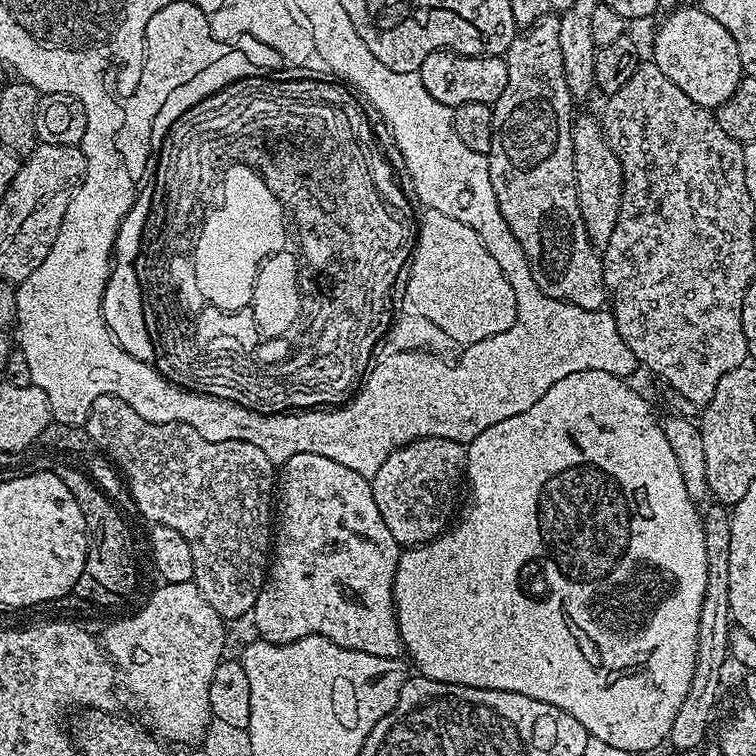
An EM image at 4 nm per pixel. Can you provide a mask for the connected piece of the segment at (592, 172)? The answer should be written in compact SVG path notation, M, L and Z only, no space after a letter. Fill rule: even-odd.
M584 112L573 119L572 145L574 146L574 174L578 186L578 210L582 210L582 222L586 226L586 234L592 239L593 248L603 250L610 242L610 234L614 234L614 226L618 226L618 214L622 206L622 190L624 189L622 166L614 150L608 145L599 115L591 116L590 113Z

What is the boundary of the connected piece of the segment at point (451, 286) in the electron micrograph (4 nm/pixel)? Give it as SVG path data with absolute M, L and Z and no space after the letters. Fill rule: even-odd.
M427 209L418 230L418 242L414 244L412 257L406 274L406 296L413 313L434 322L455 345L468 347L485 341L495 334L505 333L517 318L517 298L513 287L506 281L499 257L490 254L479 232L469 224L441 211Z

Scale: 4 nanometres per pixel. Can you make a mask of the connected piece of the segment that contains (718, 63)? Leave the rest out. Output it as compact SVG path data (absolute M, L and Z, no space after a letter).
M699 6L673 8L665 16L668 17L661 22L652 40L651 63L656 64L658 70L662 70L662 74L666 74L666 78L670 78L670 82L674 82L674 86L686 94L686 98L698 102L698 106L709 110L719 108L726 98L730 98L730 94L734 94L742 75L742 62L738 58L738 46L734 46L734 38L730 38L722 22L714 22L714 18Z

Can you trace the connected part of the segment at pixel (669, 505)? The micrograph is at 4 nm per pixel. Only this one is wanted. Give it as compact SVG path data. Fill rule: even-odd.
M582 370L574 374L566 374L562 382L554 382L530 410L522 410L522 414L514 414L514 418L505 418L498 422L478 438L474 438L467 445L467 471L466 484L472 487L472 501L468 504L468 513L457 519L455 523L445 530L439 537L428 544L409 547L401 551L398 568L394 574L394 607L396 608L396 621L400 637L404 643L406 656L416 663L415 671L421 676L446 682L447 684L461 684L462 686L474 686L475 688L493 688L494 690L506 690L514 694L526 694L530 698L538 698L547 704L558 706L558 710L566 710L570 718L578 718L582 726L588 731L589 736L602 738L607 745L616 746L629 754L635 752L648 752L662 744L662 738L670 734L670 726L674 722L674 714L678 714L678 706L686 699L686 692L690 690L690 682L694 678L694 662L698 654L698 613L702 611L702 594L706 588L706 542L704 541L704 521L701 513L696 513L697 501L686 494L686 485L682 483L682 474L678 471L678 458L674 458L674 450L670 450L670 442L666 442L663 423L652 413L652 408L628 385L627 379L606 374L606 370Z

